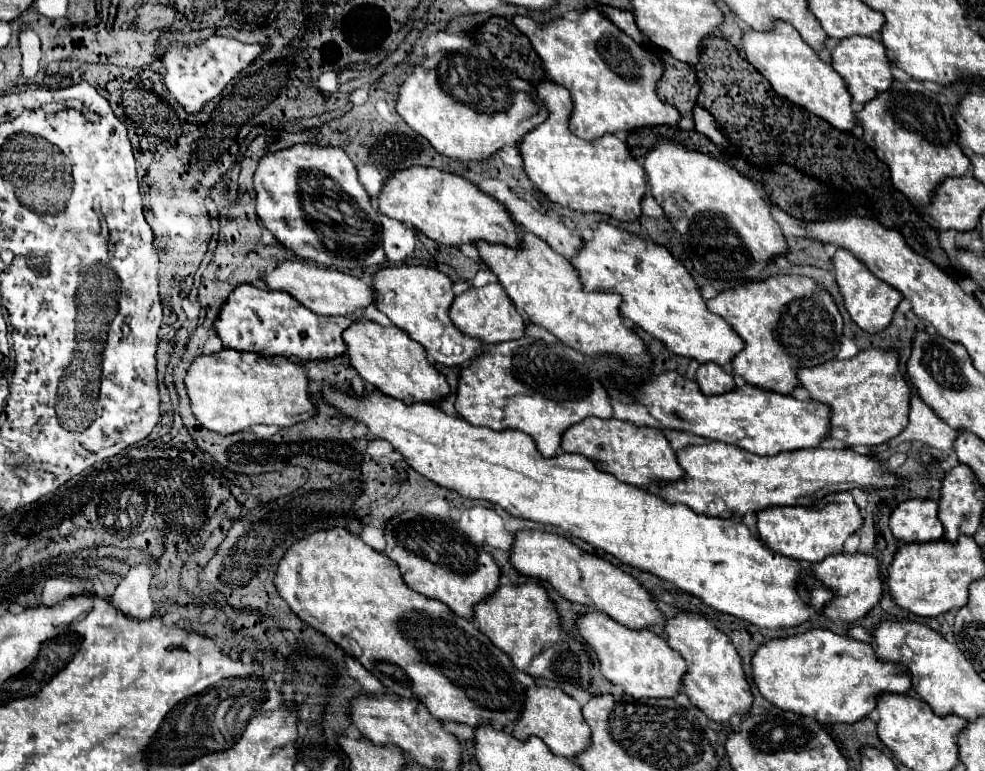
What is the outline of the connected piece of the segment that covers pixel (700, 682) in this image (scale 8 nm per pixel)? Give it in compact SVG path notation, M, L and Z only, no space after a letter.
M677 611L671 619L667 619L663 631L665 641L687 661L683 691L695 707L699 707L713 721L727 721L731 715L741 715L751 709L753 695L741 667L739 653L723 631L719 631L709 619L691 611Z

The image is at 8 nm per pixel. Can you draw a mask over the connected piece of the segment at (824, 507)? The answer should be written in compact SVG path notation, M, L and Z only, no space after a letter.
M831 493L831 501L821 505L793 505L793 507L769 507L757 513L757 531L761 541L773 551L801 559L807 563L823 561L827 555L841 553L841 547L849 535L853 535L863 523L859 507L855 505L851 493Z

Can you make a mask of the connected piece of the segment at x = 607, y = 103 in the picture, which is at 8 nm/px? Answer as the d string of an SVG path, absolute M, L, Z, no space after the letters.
M597 9L583 11L579 21L559 17L549 23L537 23L527 15L515 15L513 23L531 39L545 75L571 93L573 111L569 131L573 135L597 139L599 135L615 131L675 125L681 119L679 111L663 103L655 93L655 83L663 75L659 55L655 57L655 53L637 45Z

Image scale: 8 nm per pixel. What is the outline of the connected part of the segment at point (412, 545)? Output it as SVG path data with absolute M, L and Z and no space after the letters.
M403 511L403 519L385 523L385 553L401 571L403 581L433 599L439 599L465 619L473 617L473 605L489 597L499 587L499 567L493 557L473 543L453 519Z

